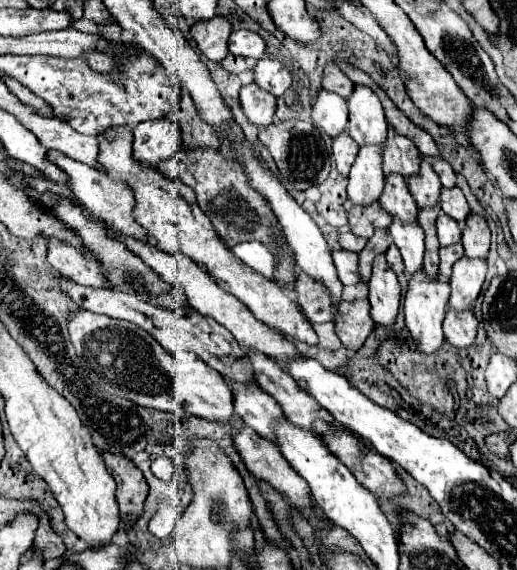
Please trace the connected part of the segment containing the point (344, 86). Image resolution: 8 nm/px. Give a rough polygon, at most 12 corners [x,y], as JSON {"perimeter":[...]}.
{"perimeter":[[326,63],[322,89],[348,99],[350,83],[334,63]]}

